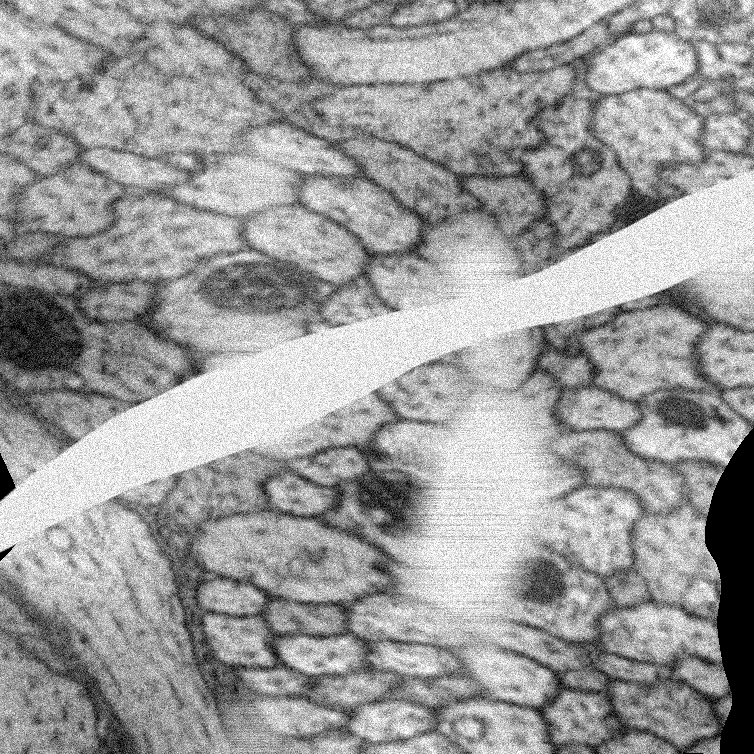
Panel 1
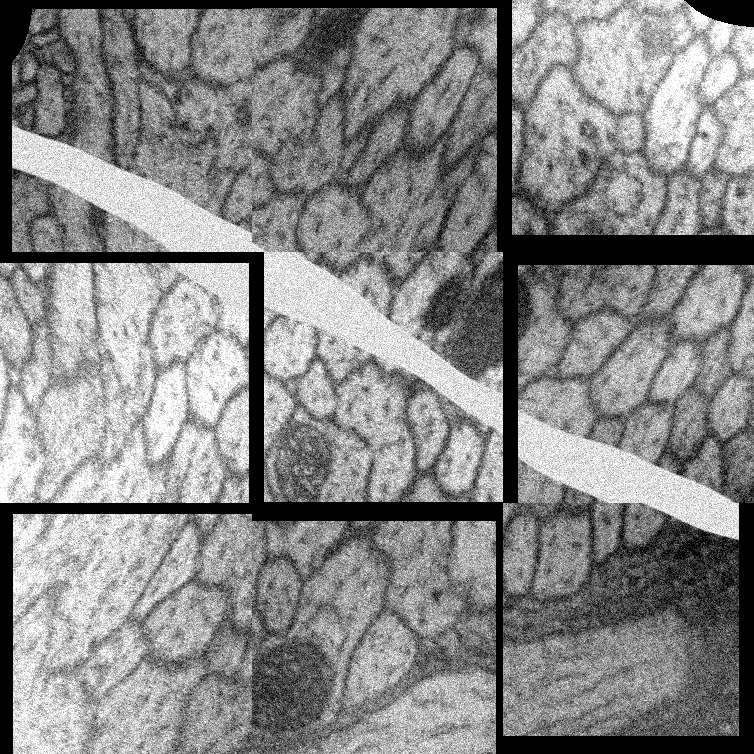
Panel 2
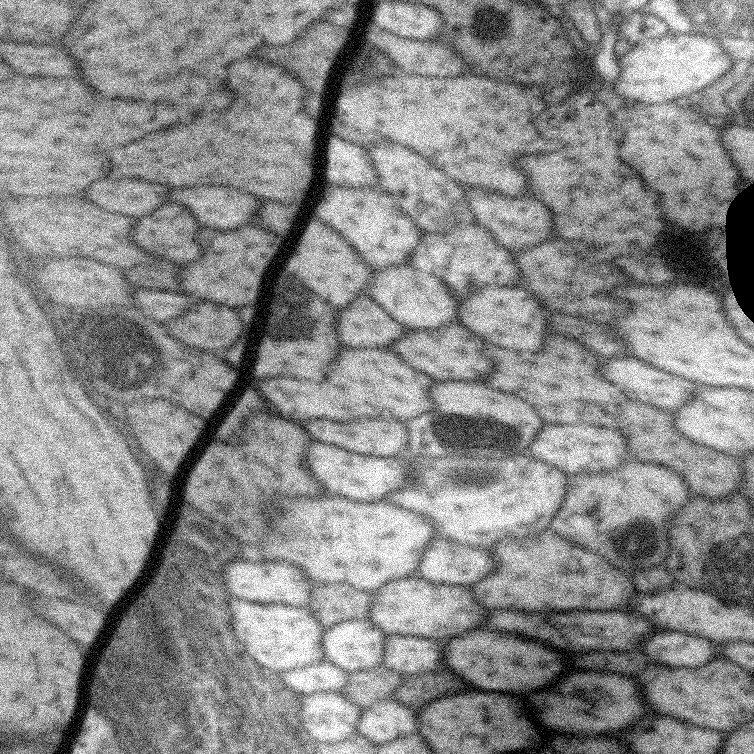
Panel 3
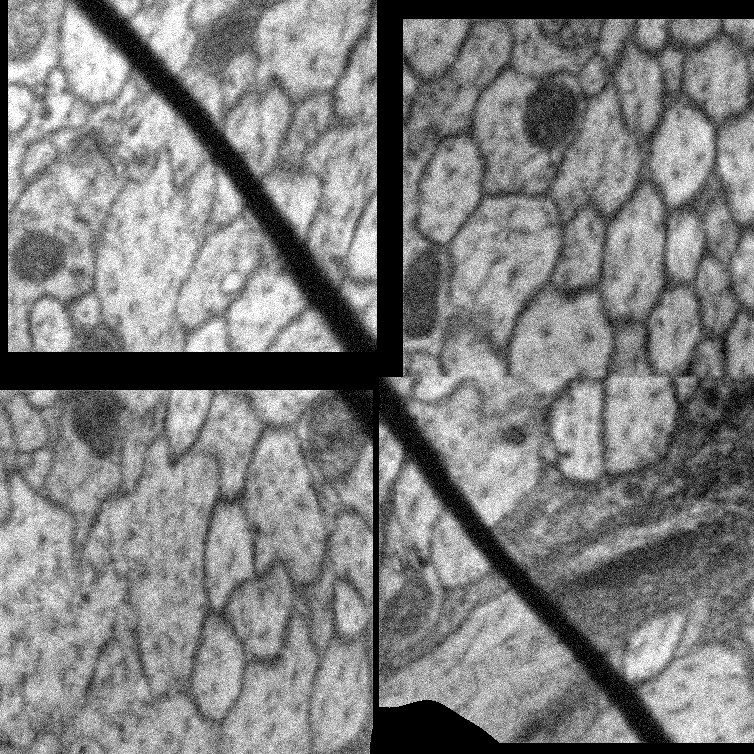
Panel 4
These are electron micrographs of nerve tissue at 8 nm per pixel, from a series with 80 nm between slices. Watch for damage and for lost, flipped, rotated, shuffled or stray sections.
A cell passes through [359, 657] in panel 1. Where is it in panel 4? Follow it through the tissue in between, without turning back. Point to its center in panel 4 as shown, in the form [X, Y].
[675, 320]

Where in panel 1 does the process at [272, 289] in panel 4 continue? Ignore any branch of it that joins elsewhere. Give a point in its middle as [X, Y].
[372, 213]

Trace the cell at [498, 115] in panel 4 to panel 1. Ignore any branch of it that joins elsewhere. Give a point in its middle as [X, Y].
[592, 528]

